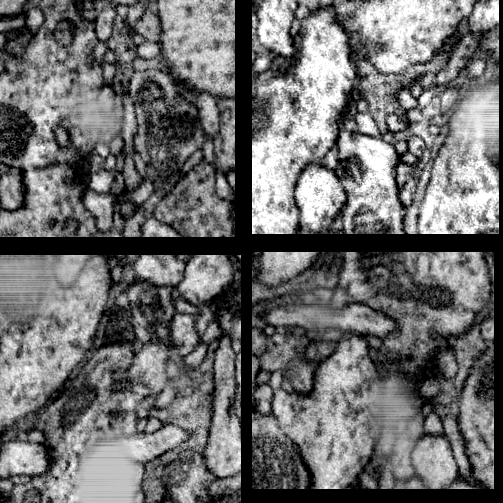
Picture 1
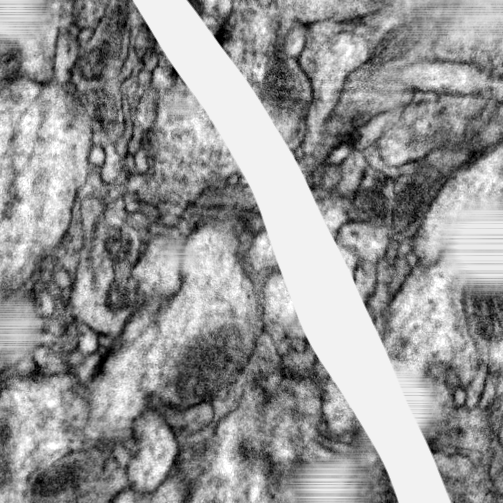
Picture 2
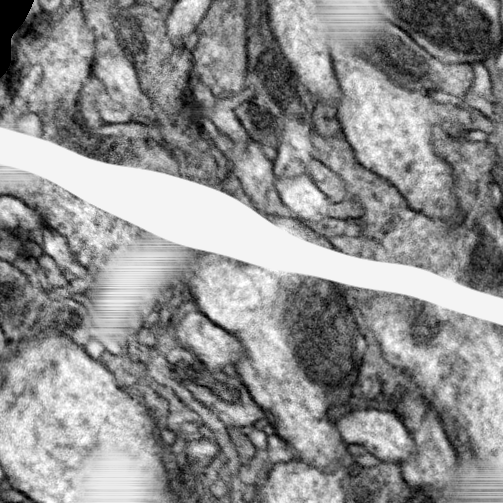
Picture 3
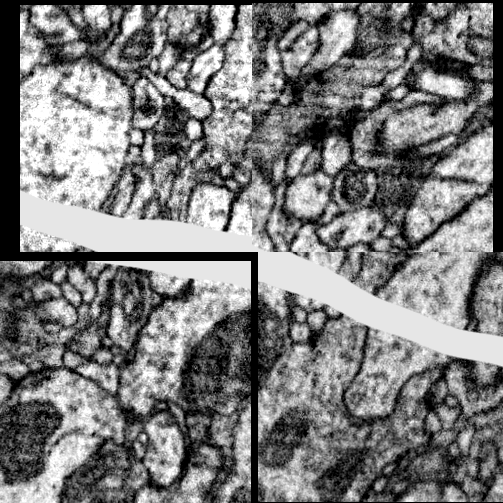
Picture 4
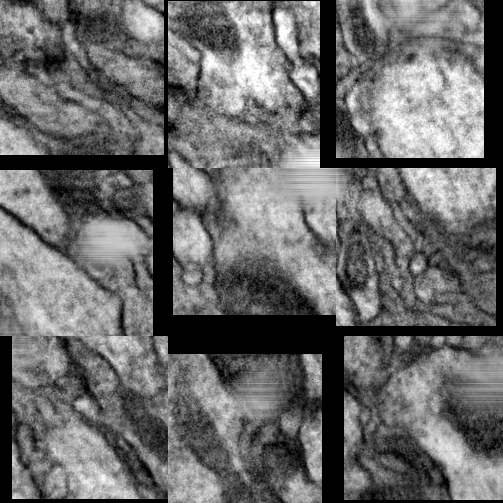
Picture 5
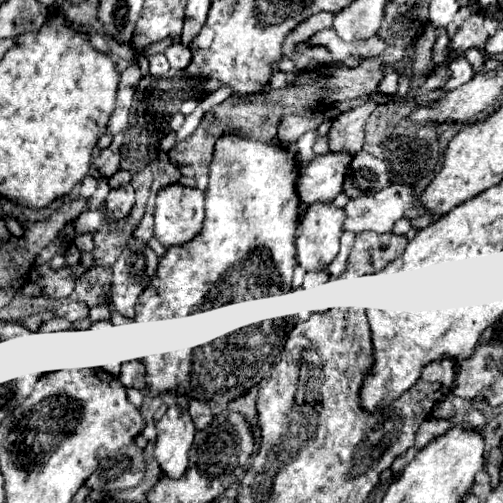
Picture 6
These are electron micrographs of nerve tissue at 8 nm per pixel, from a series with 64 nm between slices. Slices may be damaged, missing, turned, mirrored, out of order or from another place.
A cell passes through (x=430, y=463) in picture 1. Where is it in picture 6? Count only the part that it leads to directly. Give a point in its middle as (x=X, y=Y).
(x=318, y=236)

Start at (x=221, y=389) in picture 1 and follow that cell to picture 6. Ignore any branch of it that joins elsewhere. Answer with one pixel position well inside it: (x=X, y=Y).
(x=363, y=17)

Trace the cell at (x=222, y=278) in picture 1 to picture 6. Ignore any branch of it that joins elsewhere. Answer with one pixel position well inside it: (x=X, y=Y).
(x=323, y=180)

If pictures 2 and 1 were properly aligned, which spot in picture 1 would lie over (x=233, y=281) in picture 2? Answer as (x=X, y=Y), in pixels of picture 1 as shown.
(x=487, y=471)

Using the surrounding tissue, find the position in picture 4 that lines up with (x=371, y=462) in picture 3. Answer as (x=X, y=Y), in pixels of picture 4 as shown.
(x=137, y=459)

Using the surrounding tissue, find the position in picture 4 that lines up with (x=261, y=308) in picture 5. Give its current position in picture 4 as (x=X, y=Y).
(x=241, y=351)

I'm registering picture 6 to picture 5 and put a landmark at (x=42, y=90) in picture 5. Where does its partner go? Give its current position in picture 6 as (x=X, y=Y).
(x=454, y=95)

